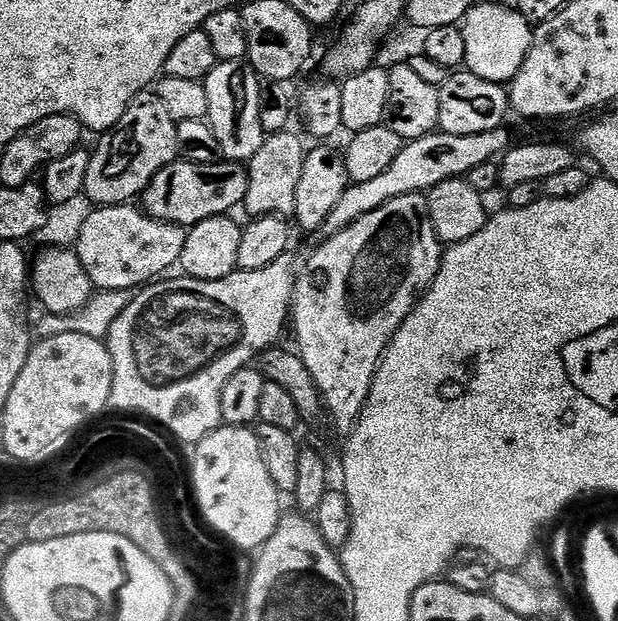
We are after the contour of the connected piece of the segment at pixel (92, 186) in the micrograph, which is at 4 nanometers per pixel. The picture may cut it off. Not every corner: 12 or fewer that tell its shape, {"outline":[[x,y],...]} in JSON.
{"outline":[[139,93],[94,146],[95,207],[134,202],[180,160],[177,122]]}

